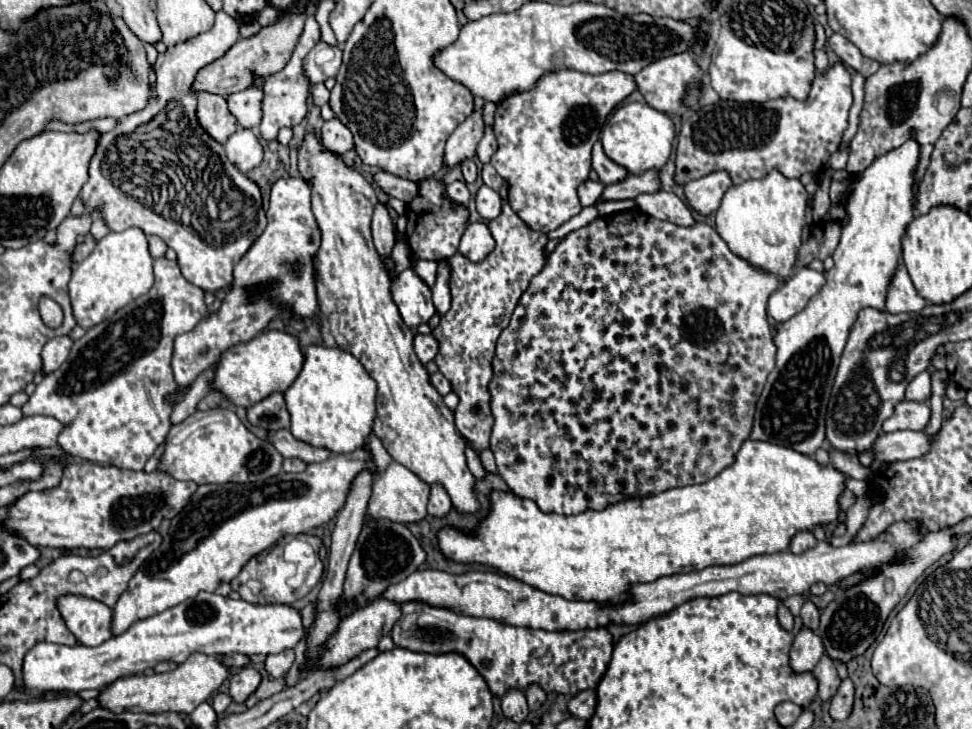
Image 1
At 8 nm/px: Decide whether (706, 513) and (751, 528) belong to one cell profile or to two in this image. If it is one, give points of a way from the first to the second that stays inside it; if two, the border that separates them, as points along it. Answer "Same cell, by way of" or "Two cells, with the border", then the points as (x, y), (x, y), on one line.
Same cell, by way of (719, 523), (730, 521)

